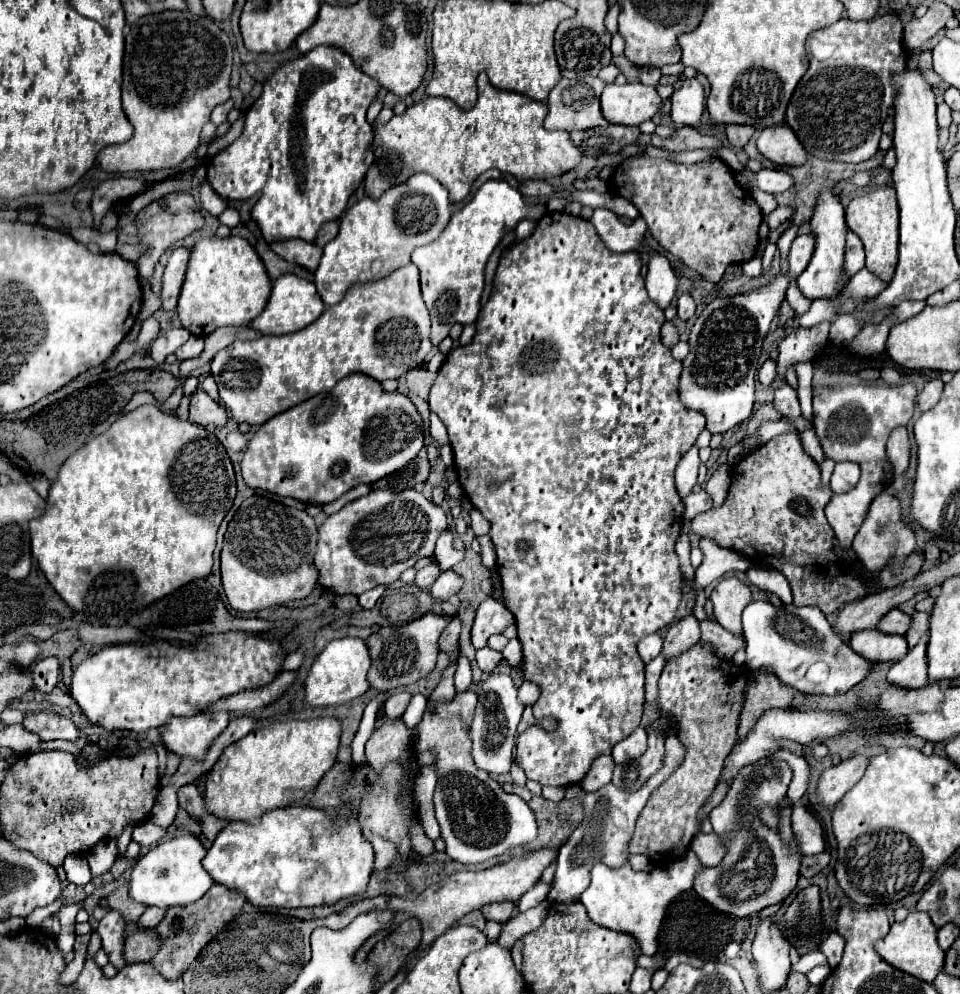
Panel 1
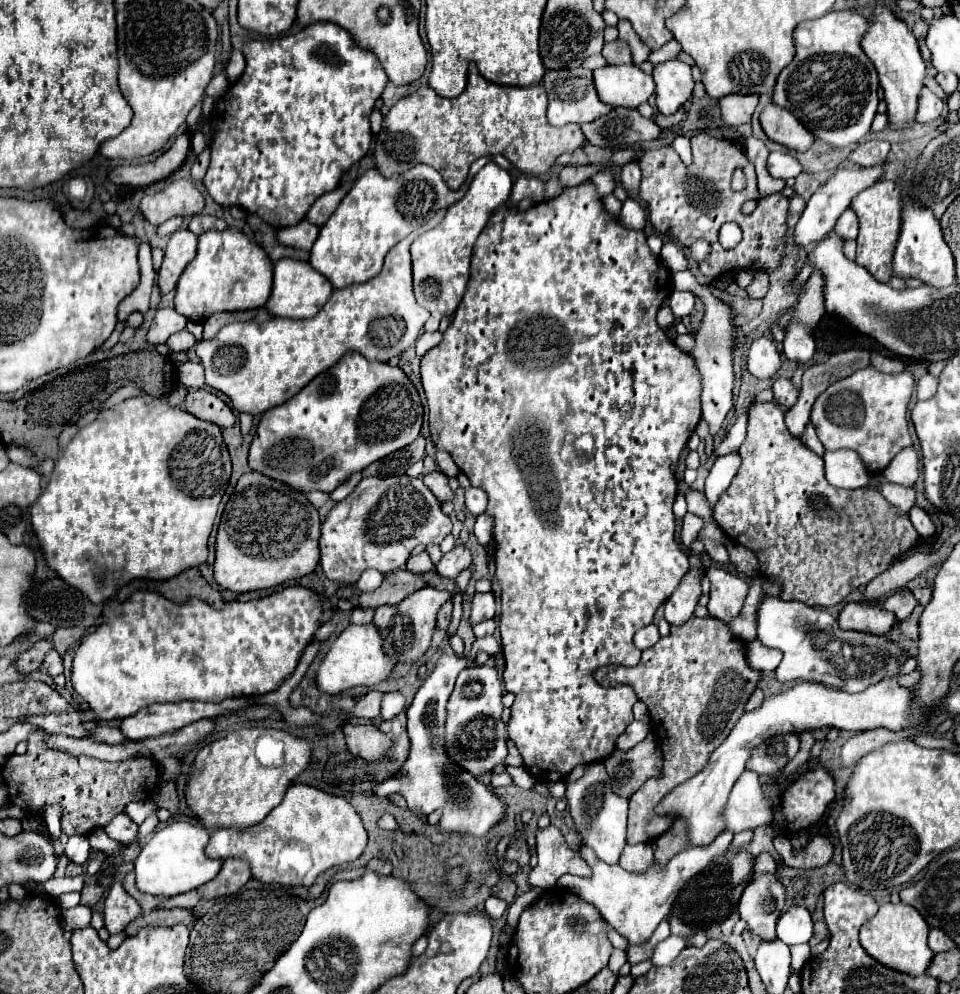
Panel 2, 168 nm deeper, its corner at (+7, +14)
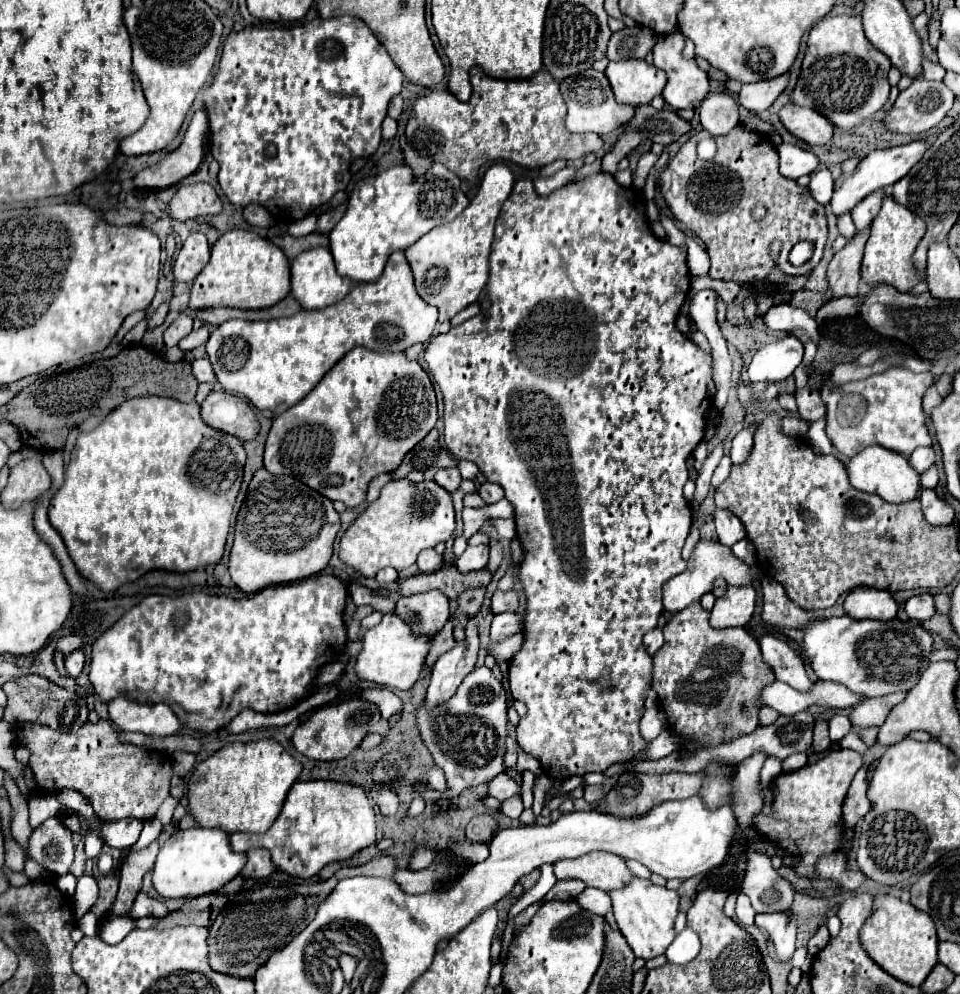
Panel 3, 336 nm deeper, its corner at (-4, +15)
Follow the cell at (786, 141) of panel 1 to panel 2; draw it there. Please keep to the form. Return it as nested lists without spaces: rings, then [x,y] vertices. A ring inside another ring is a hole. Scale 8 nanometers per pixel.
[[[768,104],[760,112],[760,126],[772,142],[796,152],[806,152],[814,142],[814,136],[788,110],[776,104]]]

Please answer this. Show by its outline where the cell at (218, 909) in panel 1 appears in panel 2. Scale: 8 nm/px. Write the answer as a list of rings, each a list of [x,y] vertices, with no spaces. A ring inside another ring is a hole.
[[[230,858],[222,864],[218,876],[210,882],[206,882],[204,886],[200,886],[196,892],[200,896],[200,900],[214,900],[216,896],[228,896],[228,894],[236,894],[248,880],[250,880],[250,868],[244,860],[238,858]]]

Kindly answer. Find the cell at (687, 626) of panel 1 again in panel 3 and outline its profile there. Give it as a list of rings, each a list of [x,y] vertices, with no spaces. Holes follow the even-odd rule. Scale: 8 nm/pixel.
[[[701,539],[691,557],[687,559],[687,569],[685,573],[679,573],[675,575],[671,581],[667,581],[667,585],[663,585],[663,605],[667,611],[675,613],[675,611],[681,611],[685,609],[687,605],[695,603],[701,599],[703,593],[707,593],[709,589],[713,589],[713,581],[717,577],[723,577],[729,585],[753,585],[757,581],[757,573],[751,565],[739,561],[733,553],[731,553],[731,547],[725,547],[721,545],[719,541],[707,541],[707,539]]]

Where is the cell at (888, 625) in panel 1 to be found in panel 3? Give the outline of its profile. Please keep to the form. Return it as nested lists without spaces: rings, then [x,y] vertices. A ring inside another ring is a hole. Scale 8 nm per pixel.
[[[923,593],[923,595],[915,595],[911,597],[907,603],[905,603],[905,611],[911,619],[917,619],[917,621],[927,621],[935,615],[935,601],[933,601],[933,595],[929,593]]]

